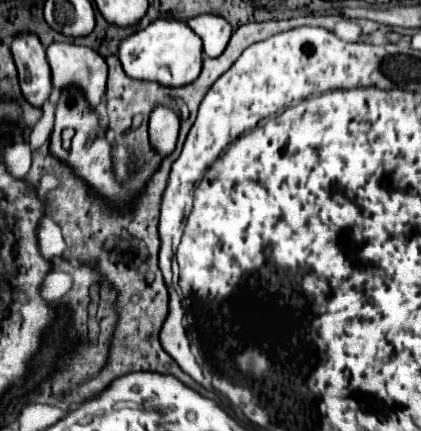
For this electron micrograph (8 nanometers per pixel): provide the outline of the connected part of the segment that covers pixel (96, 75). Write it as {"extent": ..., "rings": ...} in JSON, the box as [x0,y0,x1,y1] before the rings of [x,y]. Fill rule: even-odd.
{"extent":[46,42,108,106],"rings":[[[52,42],[46,48],[46,58],[56,88],[78,84],[92,106],[100,102],[100,96],[106,90],[108,66],[96,50],[68,42]]]}

